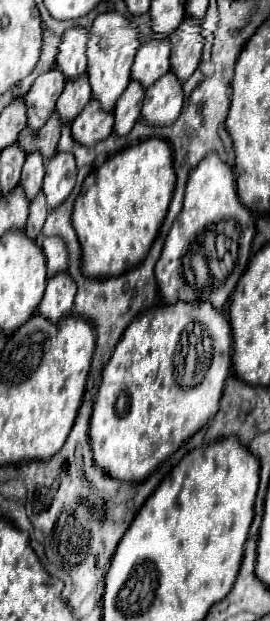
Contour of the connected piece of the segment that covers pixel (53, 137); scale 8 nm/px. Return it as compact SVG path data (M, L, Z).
M53 114L41 130L33 132L29 128L21 130L19 134L19 146L23 152L41 152L45 158L51 158L57 152L57 142L59 142L59 132L61 132L61 122L59 116Z

